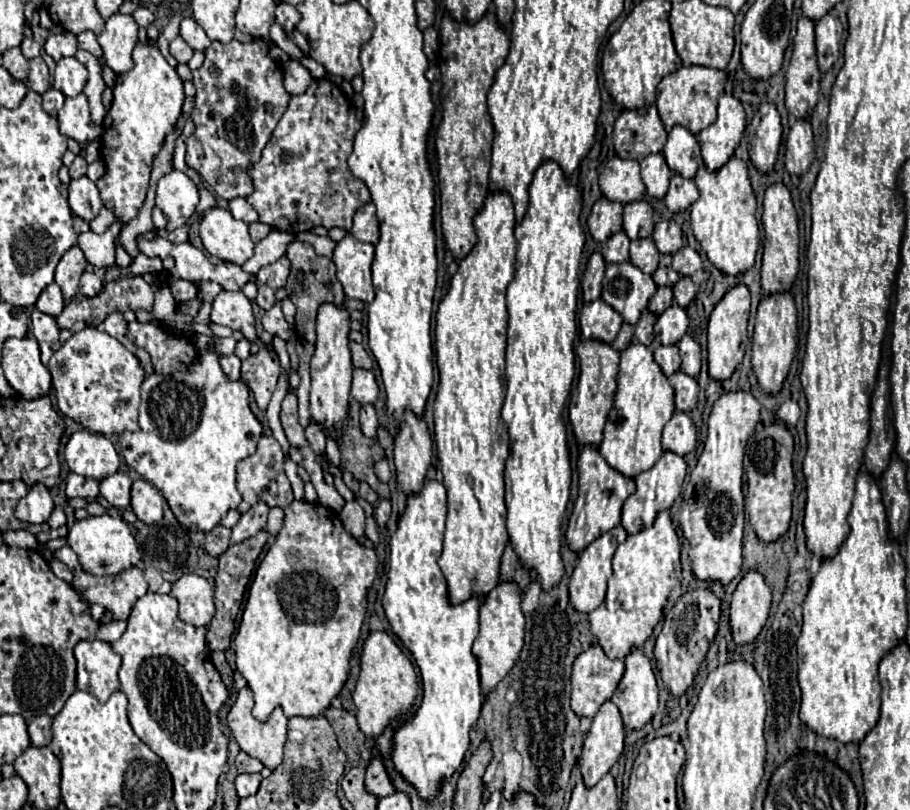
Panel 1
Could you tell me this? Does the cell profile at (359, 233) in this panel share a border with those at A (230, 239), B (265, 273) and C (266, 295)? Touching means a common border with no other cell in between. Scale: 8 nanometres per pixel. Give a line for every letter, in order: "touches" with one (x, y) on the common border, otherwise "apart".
A: apart
B: apart
C: apart

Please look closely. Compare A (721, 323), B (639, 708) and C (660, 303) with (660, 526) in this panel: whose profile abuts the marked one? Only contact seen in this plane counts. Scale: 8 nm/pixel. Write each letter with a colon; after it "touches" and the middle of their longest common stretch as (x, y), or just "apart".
A: apart
B: touches (631, 648)
C: apart

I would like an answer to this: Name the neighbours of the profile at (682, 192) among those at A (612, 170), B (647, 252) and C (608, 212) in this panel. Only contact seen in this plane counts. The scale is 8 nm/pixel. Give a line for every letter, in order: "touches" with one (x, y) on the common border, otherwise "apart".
A: apart
B: apart
C: apart

